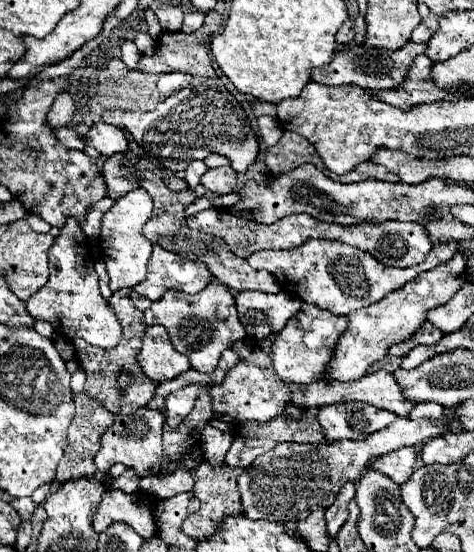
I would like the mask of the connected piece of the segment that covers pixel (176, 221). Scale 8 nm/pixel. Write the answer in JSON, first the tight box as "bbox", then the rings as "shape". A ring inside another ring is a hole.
{"bbox":[141,171,279,293],"shape":[[[145,171],[143,177],[141,177],[141,187],[153,197],[153,217],[149,219],[149,223],[143,227],[143,235],[151,241],[151,243],[157,243],[161,245],[163,249],[171,251],[171,253],[177,253],[185,259],[191,259],[191,261],[203,261],[209,271],[217,277],[219,283],[227,285],[229,289],[233,291],[245,291],[245,289],[253,289],[253,291],[263,291],[263,293],[279,293],[279,283],[277,279],[273,279],[269,275],[269,271],[257,271],[253,267],[249,267],[249,263],[237,255],[233,255],[233,251],[229,251],[229,245],[223,241],[223,239],[217,239],[217,237],[211,237],[211,235],[205,235],[201,231],[195,231],[195,229],[189,229],[185,223],[183,223],[183,209],[187,207],[187,203],[193,203],[197,199],[197,195],[191,191],[191,189],[185,189],[185,191],[171,191],[167,189],[167,185],[157,177],[153,175],[151,171]]]}

